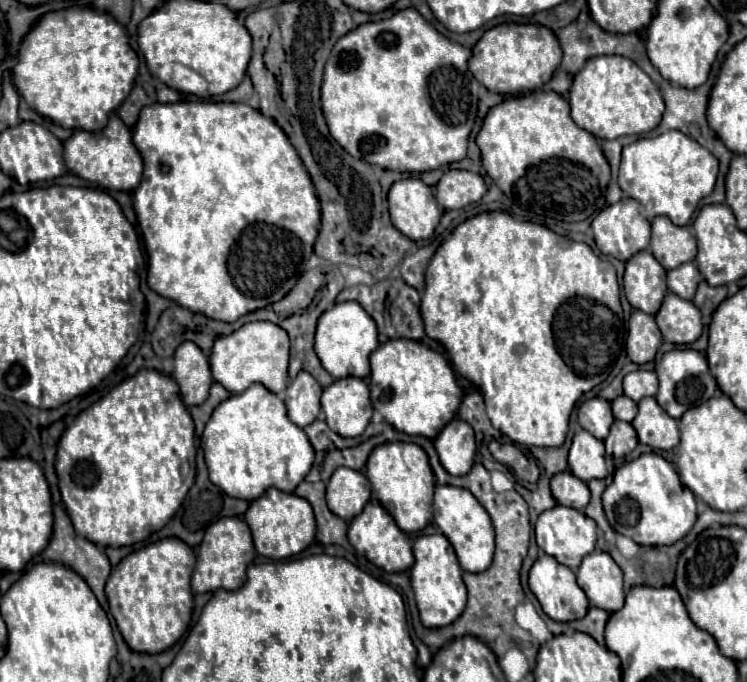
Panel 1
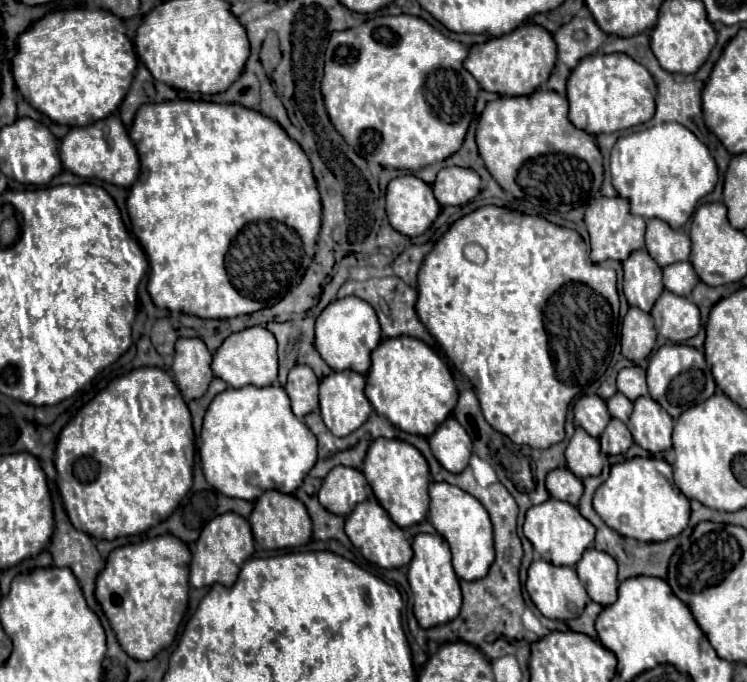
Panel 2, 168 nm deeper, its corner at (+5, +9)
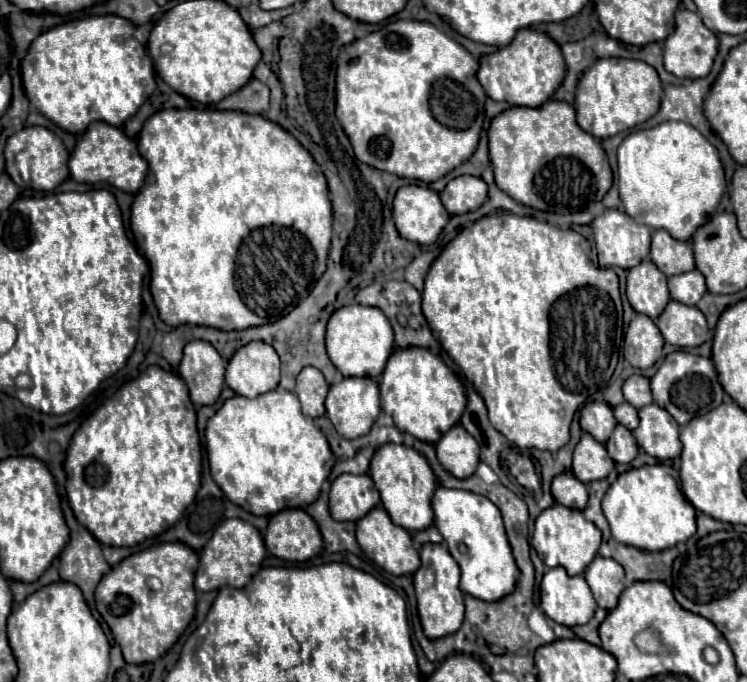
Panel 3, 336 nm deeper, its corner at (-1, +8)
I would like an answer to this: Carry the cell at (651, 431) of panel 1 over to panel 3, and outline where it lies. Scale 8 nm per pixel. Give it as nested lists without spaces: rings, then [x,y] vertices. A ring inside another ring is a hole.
[[[652,403],[642,407],[638,417],[640,425],[634,429],[634,437],[648,455],[658,457],[660,461],[668,461],[680,455],[680,425],[674,421],[674,417],[670,417],[670,413],[666,413],[666,409]]]

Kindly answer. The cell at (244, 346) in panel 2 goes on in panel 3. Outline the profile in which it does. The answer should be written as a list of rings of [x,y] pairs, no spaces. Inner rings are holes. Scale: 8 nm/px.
[[[254,341],[242,347],[228,363],[226,385],[242,397],[258,397],[278,387],[280,359],[270,345]]]

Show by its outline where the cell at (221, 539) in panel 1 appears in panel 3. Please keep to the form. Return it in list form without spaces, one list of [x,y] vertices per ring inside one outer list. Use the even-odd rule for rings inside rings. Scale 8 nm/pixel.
[[[230,519],[224,521],[212,535],[212,539],[206,543],[206,547],[200,551],[200,567],[196,571],[194,587],[198,591],[214,591],[220,587],[244,587],[250,583],[254,573],[258,573],[262,561],[266,555],[264,539],[260,531],[242,521],[242,519]]]

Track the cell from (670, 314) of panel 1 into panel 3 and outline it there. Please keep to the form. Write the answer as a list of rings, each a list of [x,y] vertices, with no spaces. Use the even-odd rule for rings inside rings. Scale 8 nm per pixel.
[[[670,301],[664,313],[656,319],[664,339],[676,347],[698,347],[710,337],[706,317],[700,309]]]

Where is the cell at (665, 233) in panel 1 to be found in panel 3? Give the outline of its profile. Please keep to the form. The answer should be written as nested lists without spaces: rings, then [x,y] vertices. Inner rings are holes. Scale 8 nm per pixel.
[[[658,229],[652,233],[650,259],[668,277],[694,269],[694,255],[690,245],[686,241],[676,241],[664,229]]]

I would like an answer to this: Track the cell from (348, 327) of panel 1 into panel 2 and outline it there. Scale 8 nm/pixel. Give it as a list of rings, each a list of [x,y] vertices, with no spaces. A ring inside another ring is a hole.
[[[356,296],[330,302],[316,320],[316,350],[332,370],[354,370],[366,374],[370,368],[370,352],[380,340],[382,332],[374,308]]]

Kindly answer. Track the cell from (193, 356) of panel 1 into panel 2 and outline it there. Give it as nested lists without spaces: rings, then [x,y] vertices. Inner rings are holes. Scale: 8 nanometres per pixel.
[[[178,338],[172,362],[172,376],[186,402],[200,398],[208,390],[208,384],[214,378],[210,362],[212,354],[200,338]]]

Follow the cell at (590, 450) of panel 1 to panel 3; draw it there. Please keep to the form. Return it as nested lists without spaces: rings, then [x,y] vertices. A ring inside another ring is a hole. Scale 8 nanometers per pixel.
[[[584,433],[574,449],[572,473],[582,483],[590,483],[596,479],[606,479],[612,469],[614,469],[614,461],[608,457],[606,447],[594,441],[594,437],[590,437],[588,433]]]

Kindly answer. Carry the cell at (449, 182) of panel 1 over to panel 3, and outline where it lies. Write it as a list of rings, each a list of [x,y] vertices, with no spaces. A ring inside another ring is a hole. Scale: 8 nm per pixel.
[[[462,175],[452,179],[440,193],[442,205],[450,215],[462,215],[478,209],[488,197],[488,185],[480,177]]]

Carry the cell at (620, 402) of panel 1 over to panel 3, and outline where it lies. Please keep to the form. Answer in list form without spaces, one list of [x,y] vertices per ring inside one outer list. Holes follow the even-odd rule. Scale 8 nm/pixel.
[[[620,403],[614,407],[614,417],[620,425],[628,427],[630,431],[638,427],[638,411],[630,403]]]

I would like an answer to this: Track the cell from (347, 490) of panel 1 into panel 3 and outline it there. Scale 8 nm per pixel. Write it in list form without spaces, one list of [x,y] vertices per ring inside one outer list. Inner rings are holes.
[[[340,475],[330,489],[330,513],[336,521],[358,521],[378,505],[370,475]]]

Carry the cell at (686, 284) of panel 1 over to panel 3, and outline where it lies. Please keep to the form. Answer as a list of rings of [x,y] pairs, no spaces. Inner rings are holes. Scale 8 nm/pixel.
[[[698,269],[670,277],[668,289],[670,289],[670,297],[684,305],[696,305],[700,301],[700,297],[706,293],[704,277],[702,277],[702,273],[698,273]]]

